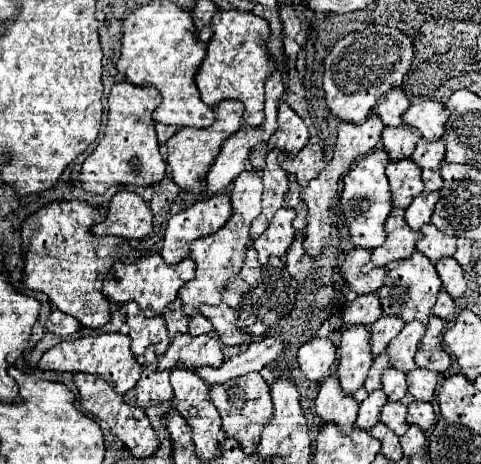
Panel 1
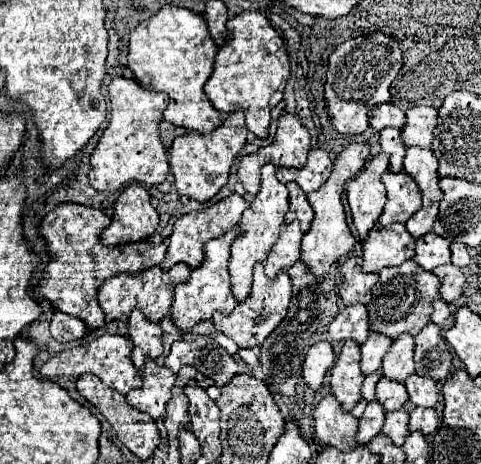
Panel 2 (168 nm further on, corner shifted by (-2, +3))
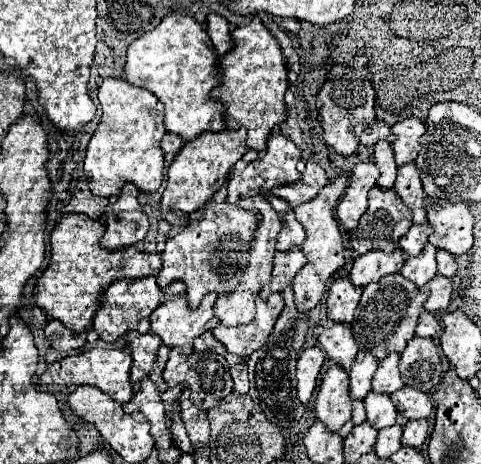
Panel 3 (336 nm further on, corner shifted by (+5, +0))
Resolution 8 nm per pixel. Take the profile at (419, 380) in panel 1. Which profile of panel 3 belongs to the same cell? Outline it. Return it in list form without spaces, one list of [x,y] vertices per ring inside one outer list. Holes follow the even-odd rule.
[[[404,385],[390,397],[392,397],[396,409],[400,411],[400,415],[404,415],[406,419],[428,419],[432,413],[432,401],[420,389]]]

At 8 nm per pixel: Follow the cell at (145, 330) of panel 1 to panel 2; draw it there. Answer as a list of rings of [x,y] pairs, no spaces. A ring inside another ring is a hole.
[[[133,310],[129,316],[129,338],[133,342],[133,364],[137,370],[143,368],[147,358],[157,358],[163,352],[161,344],[161,326],[157,322],[149,322],[143,312]]]

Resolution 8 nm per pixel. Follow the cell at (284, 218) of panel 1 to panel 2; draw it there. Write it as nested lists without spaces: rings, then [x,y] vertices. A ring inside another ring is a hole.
[[[291,222],[283,228],[277,244],[269,252],[265,260],[265,274],[269,278],[275,278],[281,270],[287,270],[301,258],[301,238],[303,232],[299,228],[299,222]]]

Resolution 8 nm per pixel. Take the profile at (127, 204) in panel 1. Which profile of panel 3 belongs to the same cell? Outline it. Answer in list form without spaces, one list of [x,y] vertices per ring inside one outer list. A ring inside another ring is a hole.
[[[126,183],[120,195],[106,209],[106,233],[100,241],[104,249],[122,249],[142,241],[148,233],[148,217],[140,209],[138,189]]]

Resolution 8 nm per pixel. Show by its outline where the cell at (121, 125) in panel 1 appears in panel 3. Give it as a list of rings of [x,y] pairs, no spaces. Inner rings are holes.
[[[104,79],[98,89],[98,101],[102,105],[102,117],[96,133],[88,143],[84,159],[84,171],[88,175],[86,179],[90,189],[114,189],[114,185],[122,185],[122,175],[138,175],[134,185],[146,187],[140,191],[156,191],[164,177],[164,155],[160,149],[160,139],[166,133],[162,125],[164,107],[160,99],[150,91],[132,87],[124,79]]]

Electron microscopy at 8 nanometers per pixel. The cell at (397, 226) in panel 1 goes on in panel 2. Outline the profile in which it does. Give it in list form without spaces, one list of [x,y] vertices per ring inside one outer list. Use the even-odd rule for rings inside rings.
[[[391,224],[381,230],[371,230],[369,238],[363,244],[363,270],[365,272],[379,272],[385,266],[399,266],[405,260],[415,256],[415,238],[407,232],[405,224]]]

